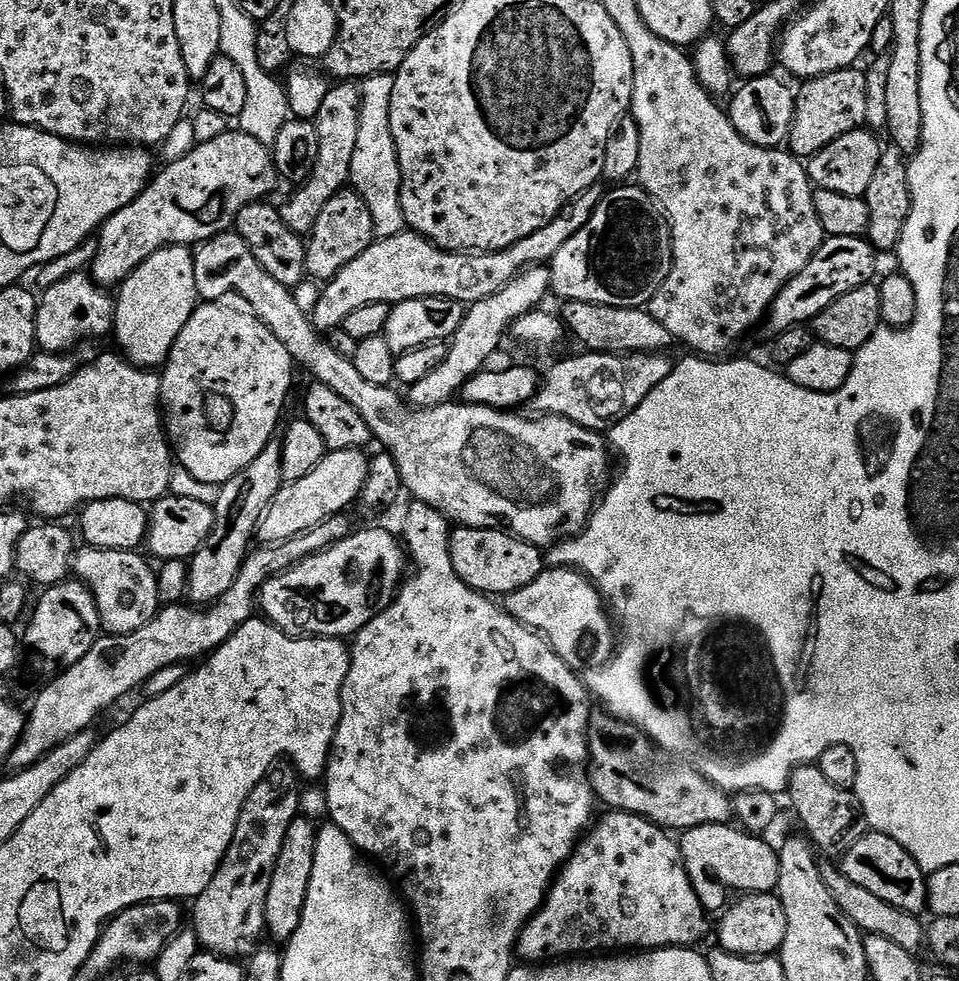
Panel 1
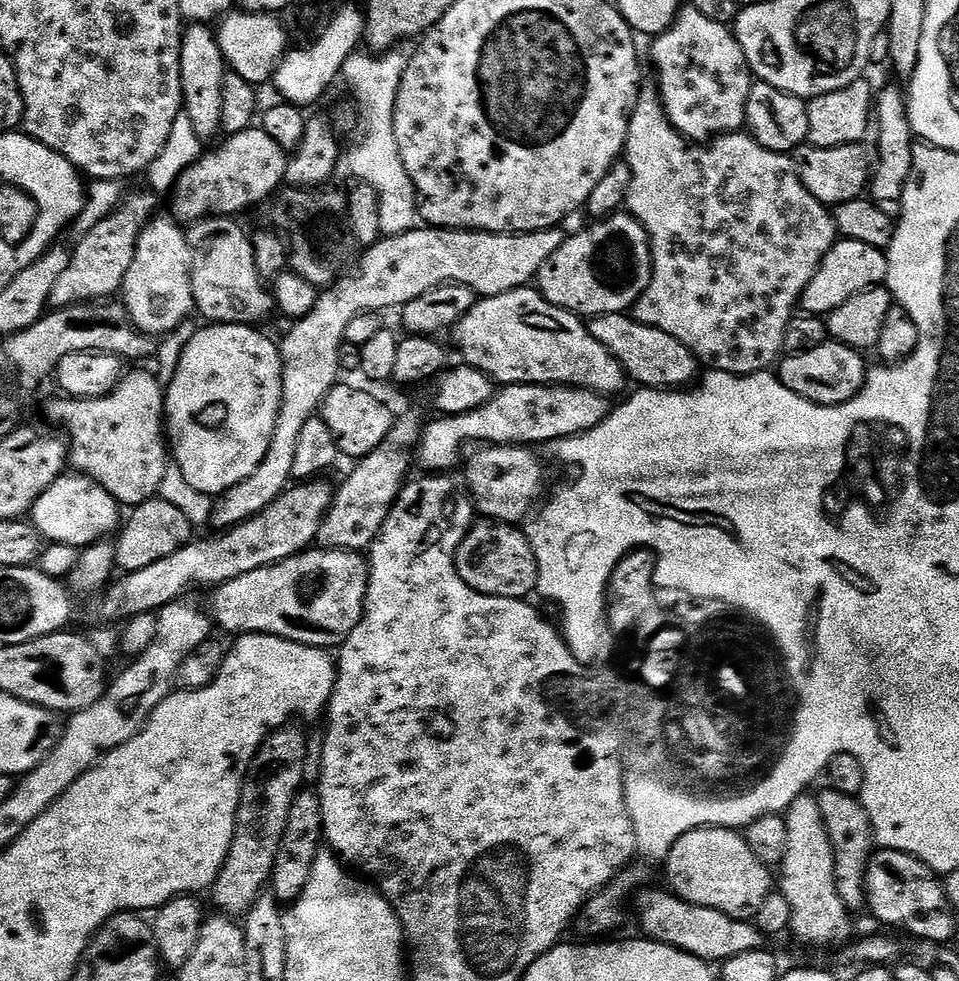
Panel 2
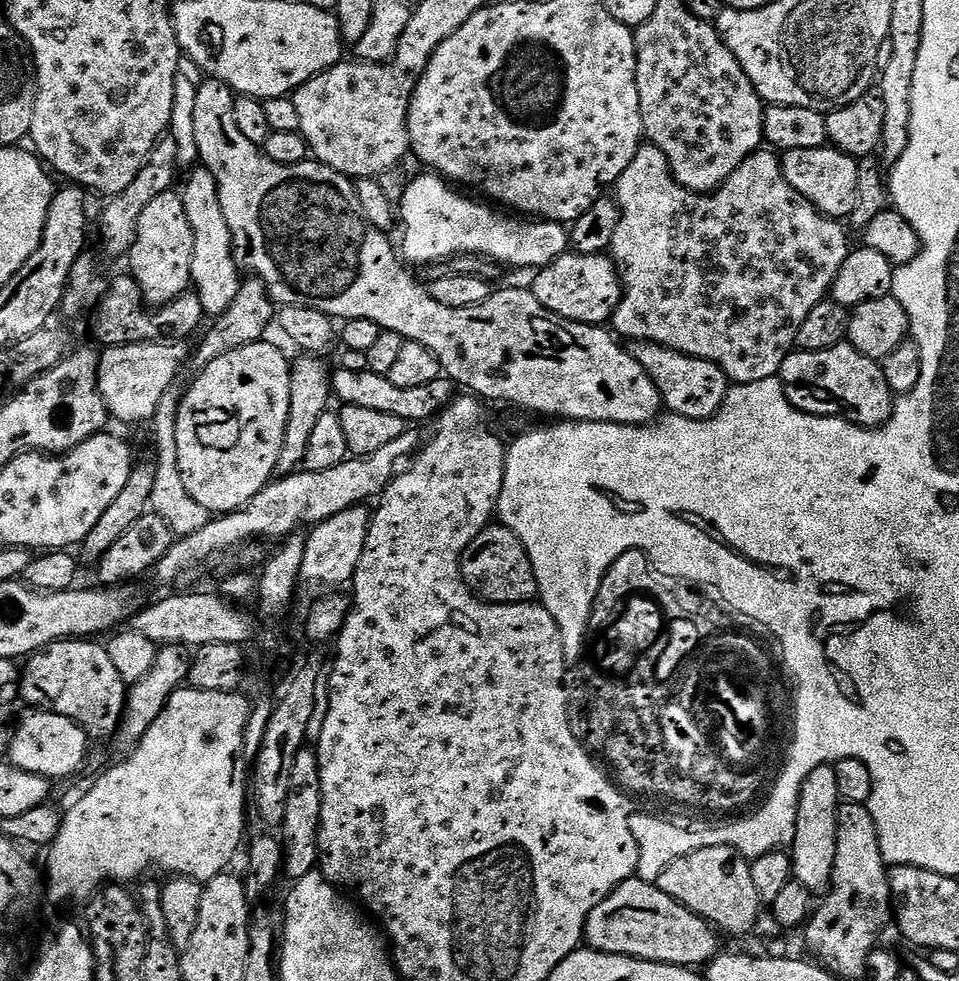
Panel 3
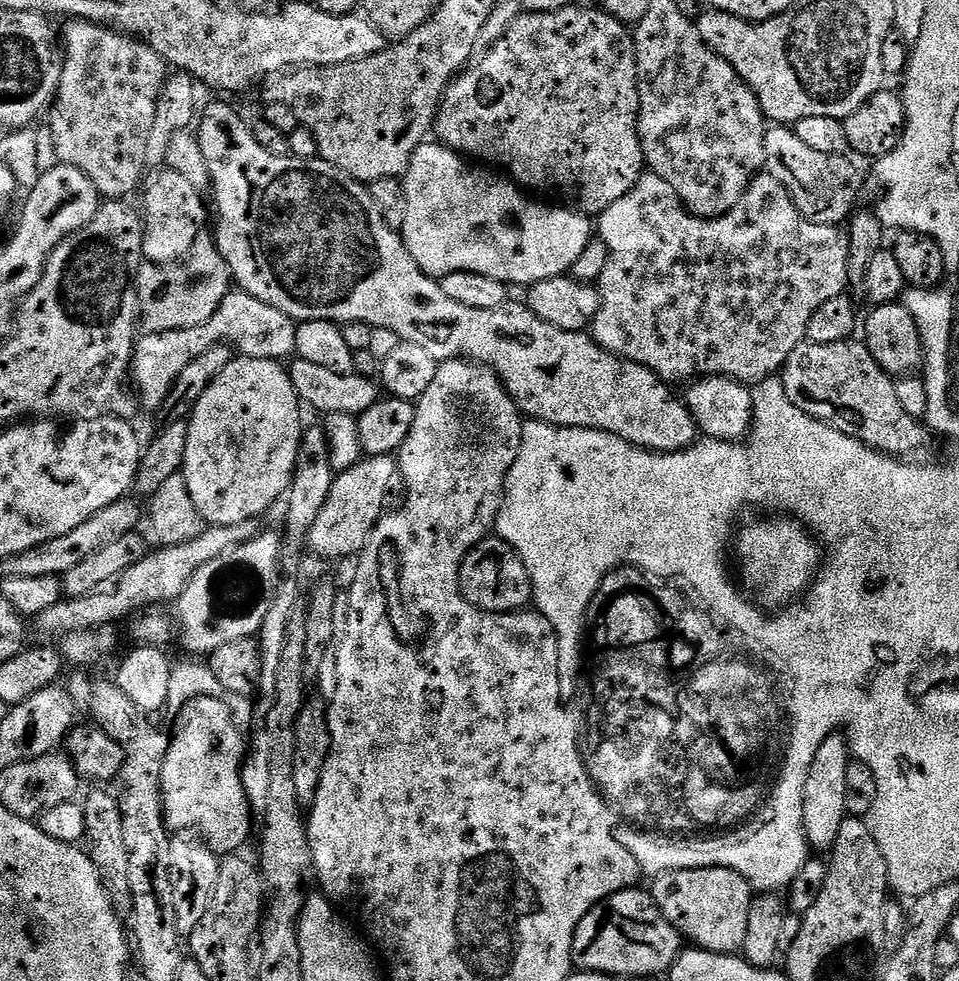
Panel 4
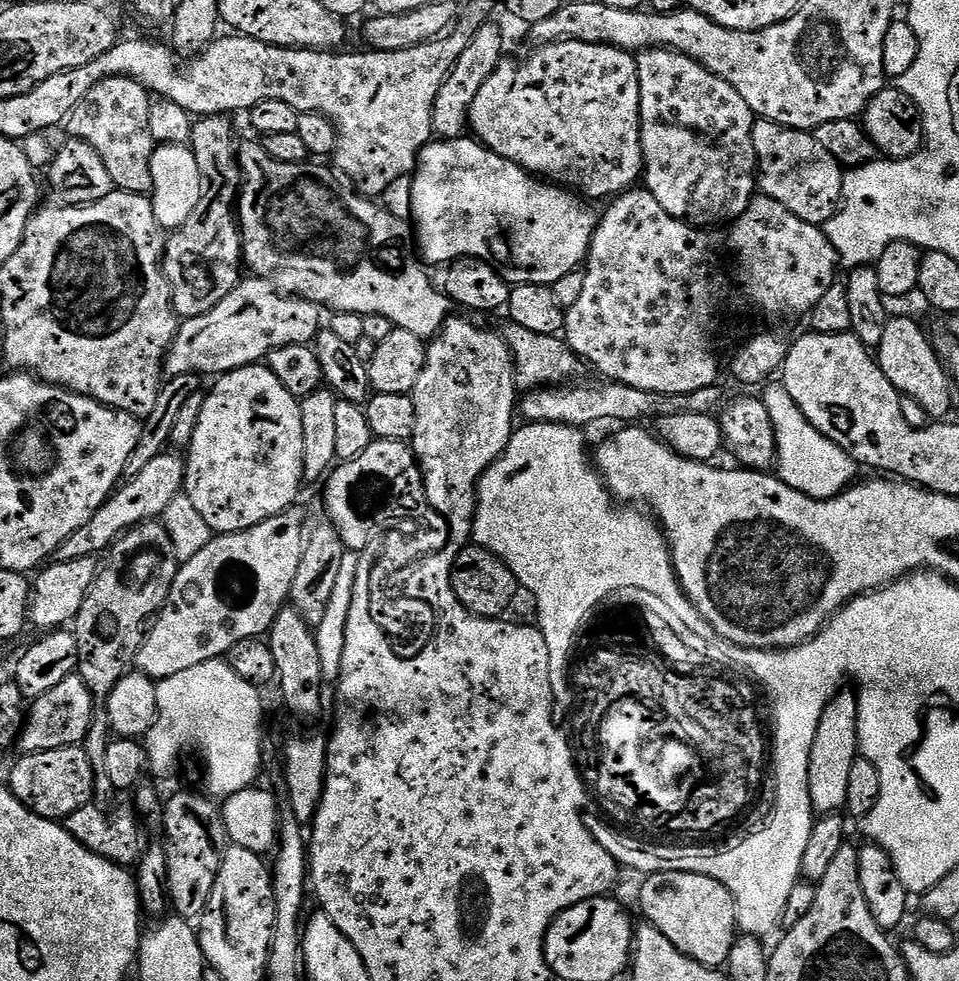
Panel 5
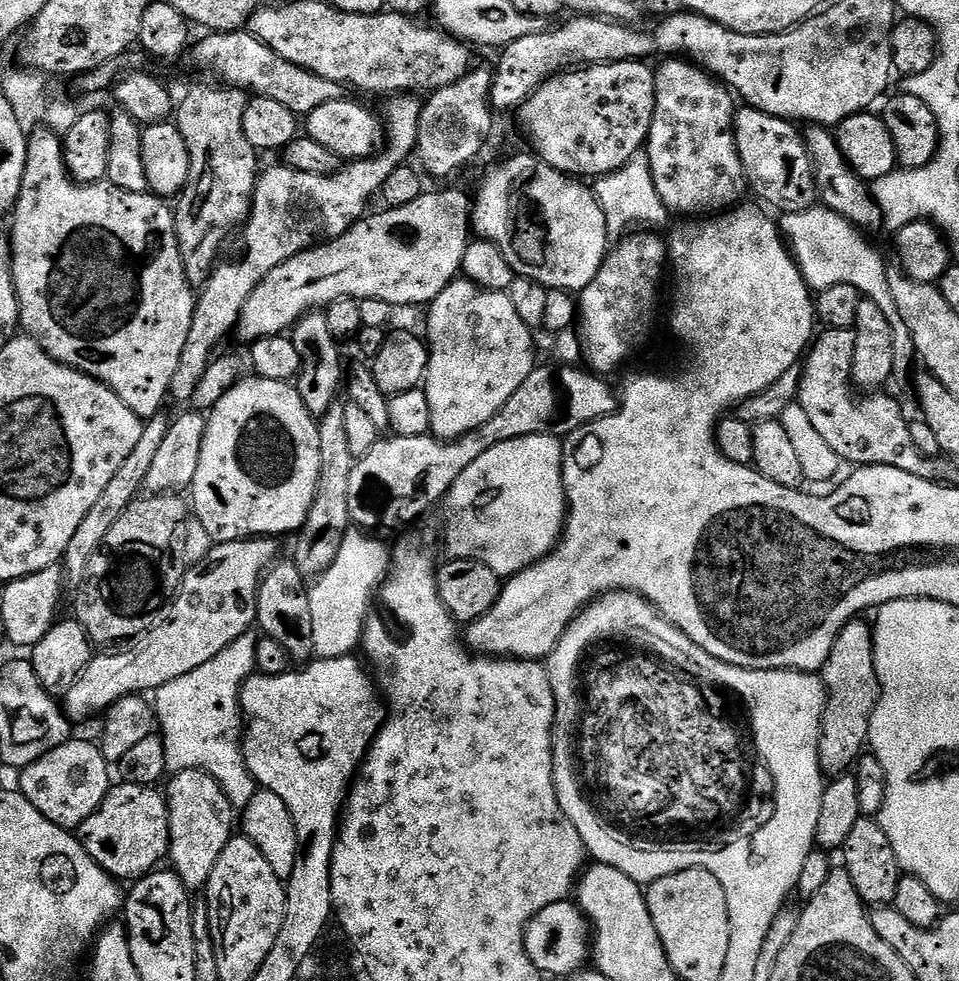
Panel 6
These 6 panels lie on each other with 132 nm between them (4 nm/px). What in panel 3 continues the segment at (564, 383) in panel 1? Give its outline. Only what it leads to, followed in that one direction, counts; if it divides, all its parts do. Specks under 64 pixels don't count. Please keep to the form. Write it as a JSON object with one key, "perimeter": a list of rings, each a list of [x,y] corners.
{"perimeter":[[[406,430],[402,438],[394,438],[394,442],[382,446],[382,450],[374,450],[374,454],[365,456],[352,456],[331,470],[297,470],[288,476],[273,479],[238,510],[213,515],[206,522],[206,526],[202,526],[202,530],[179,537],[157,562],[154,577],[156,576],[160,584],[176,584],[183,576],[190,575],[195,568],[202,567],[207,560],[212,560],[223,552],[235,553],[245,544],[260,538],[256,536],[290,536],[300,530],[303,524],[318,525],[326,518],[340,514],[342,510],[363,505],[368,502],[364,500],[370,499],[371,496],[379,498],[383,496],[389,482],[408,467],[421,447],[422,436],[412,430]]]}

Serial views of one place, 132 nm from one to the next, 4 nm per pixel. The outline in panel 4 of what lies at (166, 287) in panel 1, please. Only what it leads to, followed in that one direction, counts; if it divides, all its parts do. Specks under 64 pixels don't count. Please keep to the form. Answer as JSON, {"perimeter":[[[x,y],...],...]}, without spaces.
{"perimeter":[[[160,170],[155,173],[152,185],[144,196],[142,207],[142,223],[144,225],[144,256],[153,264],[170,264],[184,259],[188,251],[196,244],[196,239],[202,234],[200,223],[204,220],[204,200],[201,189],[190,182],[190,178],[171,170]]]}

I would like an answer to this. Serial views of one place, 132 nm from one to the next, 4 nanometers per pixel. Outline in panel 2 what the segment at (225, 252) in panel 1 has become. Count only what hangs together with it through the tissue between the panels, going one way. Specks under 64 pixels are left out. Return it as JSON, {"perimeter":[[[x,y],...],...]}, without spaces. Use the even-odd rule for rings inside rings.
{"perimeter":[[[209,216],[206,220],[196,221],[187,229],[186,235],[192,246],[192,302],[195,311],[205,316],[205,321],[260,326],[268,315],[273,315],[274,297],[256,265],[253,237],[248,237],[236,223],[235,219],[226,216]],[[497,444],[484,446],[473,452],[476,453],[468,460],[464,480],[468,483],[466,488],[472,497],[475,511],[489,520],[499,520],[502,524],[513,526],[519,525],[521,523],[519,520],[528,511],[531,513],[546,496],[544,468],[540,465],[539,458],[532,453],[535,451],[528,446]]]}

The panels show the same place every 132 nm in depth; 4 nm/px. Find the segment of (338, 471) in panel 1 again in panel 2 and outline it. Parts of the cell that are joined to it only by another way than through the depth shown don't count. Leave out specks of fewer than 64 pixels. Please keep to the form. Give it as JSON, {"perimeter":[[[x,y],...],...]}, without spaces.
{"perimeter":[[[313,478],[307,482],[293,483],[274,503],[251,520],[237,524],[223,534],[216,534],[213,540],[193,539],[174,550],[174,554],[158,562],[150,562],[150,566],[142,566],[142,570],[137,572],[121,575],[121,580],[109,583],[99,597],[97,618],[104,624],[112,624],[115,620],[123,622],[138,614],[157,613],[185,595],[191,584],[225,584],[242,574],[250,574],[250,570],[277,564],[297,556],[299,552],[308,551],[316,544],[318,530],[332,505],[333,485],[324,482],[323,479]]]}

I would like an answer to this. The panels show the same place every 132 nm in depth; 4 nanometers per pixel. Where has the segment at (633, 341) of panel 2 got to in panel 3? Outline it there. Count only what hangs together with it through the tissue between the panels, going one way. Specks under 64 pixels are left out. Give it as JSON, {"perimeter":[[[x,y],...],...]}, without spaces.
{"perimeter":[[[641,340],[631,345],[630,351],[634,362],[638,362],[638,366],[642,366],[646,374],[650,374],[654,386],[658,386],[660,403],[671,415],[711,420],[713,414],[722,406],[730,381],[728,375],[714,362],[706,362],[702,358],[694,358],[690,354],[682,354],[678,350]]]}

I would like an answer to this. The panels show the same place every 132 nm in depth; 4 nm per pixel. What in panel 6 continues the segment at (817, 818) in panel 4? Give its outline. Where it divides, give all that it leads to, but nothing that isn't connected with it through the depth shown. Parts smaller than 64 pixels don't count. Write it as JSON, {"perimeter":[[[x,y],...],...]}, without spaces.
{"perimeter":[[[857,618],[850,621],[838,634],[830,658],[822,669],[826,703],[824,721],[820,724],[818,758],[825,777],[845,775],[869,747],[870,718],[880,701],[880,683],[874,662],[873,625]]]}

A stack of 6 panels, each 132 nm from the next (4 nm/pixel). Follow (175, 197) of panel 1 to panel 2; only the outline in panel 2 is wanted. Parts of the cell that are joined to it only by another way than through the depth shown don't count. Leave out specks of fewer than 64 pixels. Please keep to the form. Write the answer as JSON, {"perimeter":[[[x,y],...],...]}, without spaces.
{"perimeter":[[[263,127],[247,128],[228,136],[225,141],[217,152],[205,151],[200,160],[178,178],[174,189],[174,216],[181,225],[191,226],[209,216],[239,217],[239,212],[270,199],[272,195],[275,197],[281,191],[290,156],[264,132]]]}

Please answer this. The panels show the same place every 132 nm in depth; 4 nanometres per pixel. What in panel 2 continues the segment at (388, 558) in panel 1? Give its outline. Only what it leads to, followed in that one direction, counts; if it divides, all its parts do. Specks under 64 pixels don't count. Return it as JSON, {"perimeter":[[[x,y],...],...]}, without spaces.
{"perimeter":[[[313,546],[306,552],[299,552],[297,556],[286,558],[277,564],[270,566],[262,566],[258,570],[250,570],[250,574],[242,574],[238,578],[234,578],[225,584],[215,585],[212,596],[212,608],[210,604],[210,615],[214,621],[215,627],[220,628],[224,632],[232,632],[236,636],[249,636],[257,632],[258,634],[266,634],[267,636],[277,636],[283,640],[293,640],[299,644],[306,646],[314,646],[315,648],[323,648],[325,650],[339,649],[344,643],[344,639],[354,630],[354,626],[358,626],[358,622],[364,613],[364,603],[366,602],[366,590],[368,589],[368,562],[367,559],[359,552],[343,552],[340,548],[322,548]]]}

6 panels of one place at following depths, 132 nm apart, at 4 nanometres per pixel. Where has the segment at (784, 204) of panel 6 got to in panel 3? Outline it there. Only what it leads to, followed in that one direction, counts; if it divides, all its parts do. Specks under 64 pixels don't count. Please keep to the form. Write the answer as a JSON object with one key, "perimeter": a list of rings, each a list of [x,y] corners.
{"perimeter":[[[825,146],[814,150],[790,150],[785,152],[780,165],[784,171],[786,182],[790,182],[790,186],[794,186],[794,190],[798,190],[798,194],[802,194],[802,198],[806,198],[821,214],[833,218],[848,218],[850,216],[858,197],[859,166],[857,157],[847,156],[845,152],[839,152],[837,148]]]}

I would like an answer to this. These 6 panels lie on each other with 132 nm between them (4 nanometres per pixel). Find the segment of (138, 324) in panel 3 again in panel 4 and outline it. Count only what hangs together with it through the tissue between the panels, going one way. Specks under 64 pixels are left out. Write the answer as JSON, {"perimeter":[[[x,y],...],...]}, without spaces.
{"perimeter":[[[201,234],[196,239],[193,248],[188,251],[188,255],[182,260],[170,264],[141,263],[140,268],[136,271],[134,283],[140,303],[139,327],[145,333],[150,333],[190,330],[190,326],[202,326],[202,322],[207,322],[216,313],[218,306],[222,306],[222,298],[226,298],[226,294],[233,287],[234,281],[232,271],[229,270],[227,262],[218,250],[215,235]]]}

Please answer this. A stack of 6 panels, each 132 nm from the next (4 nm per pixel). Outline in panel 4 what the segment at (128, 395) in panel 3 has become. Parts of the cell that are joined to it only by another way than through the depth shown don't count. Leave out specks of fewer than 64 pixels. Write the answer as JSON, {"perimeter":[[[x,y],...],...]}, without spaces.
{"perimeter":[[[229,290],[222,298],[222,306],[202,326],[190,326],[190,330],[170,330],[169,332],[150,332],[141,335],[132,352],[130,384],[141,409],[157,410],[166,402],[171,388],[178,381],[190,362],[204,352],[219,344],[231,346],[240,356],[254,356],[267,360],[283,361],[296,350],[297,321],[292,320],[282,310],[258,302],[248,292]]]}

